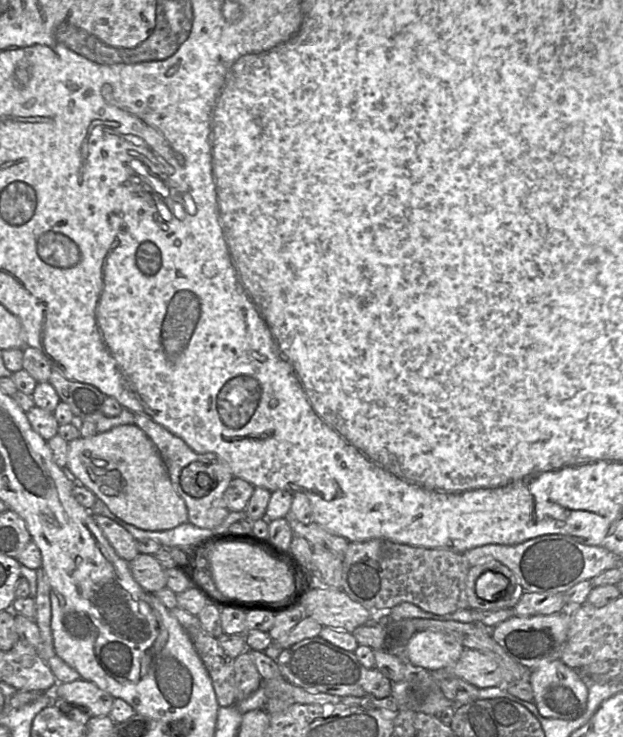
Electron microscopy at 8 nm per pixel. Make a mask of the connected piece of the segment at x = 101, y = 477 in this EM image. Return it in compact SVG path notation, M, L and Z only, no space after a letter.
M135 424L68 442L67 466L124 522L147 531L164 531L188 522L184 500L174 489L167 468L150 438Z

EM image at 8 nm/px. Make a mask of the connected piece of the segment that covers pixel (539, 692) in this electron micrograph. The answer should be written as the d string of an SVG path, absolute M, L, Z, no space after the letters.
M553 660L532 669L529 682L534 694L532 703L543 717L575 720L584 714L588 699L588 682L579 670L568 667L561 660Z

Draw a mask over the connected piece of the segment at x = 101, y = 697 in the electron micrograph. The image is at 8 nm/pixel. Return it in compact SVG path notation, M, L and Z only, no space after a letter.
M84 679L57 683L52 694L55 698L63 699L73 705L87 707L92 717L109 716L114 702L112 695Z

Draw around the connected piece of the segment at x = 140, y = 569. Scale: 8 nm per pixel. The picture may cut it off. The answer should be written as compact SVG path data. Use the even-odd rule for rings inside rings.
M139 553L128 563L133 578L147 592L155 593L166 587L166 569L154 555Z

